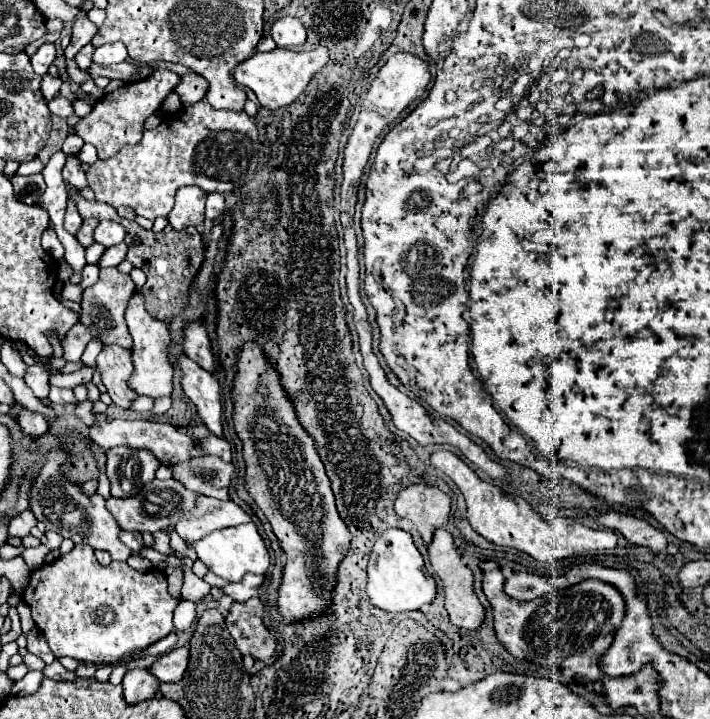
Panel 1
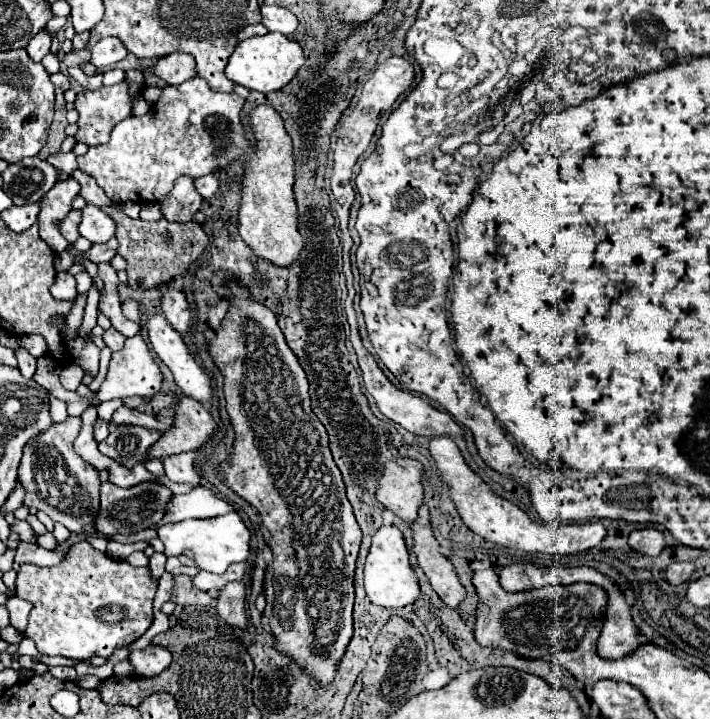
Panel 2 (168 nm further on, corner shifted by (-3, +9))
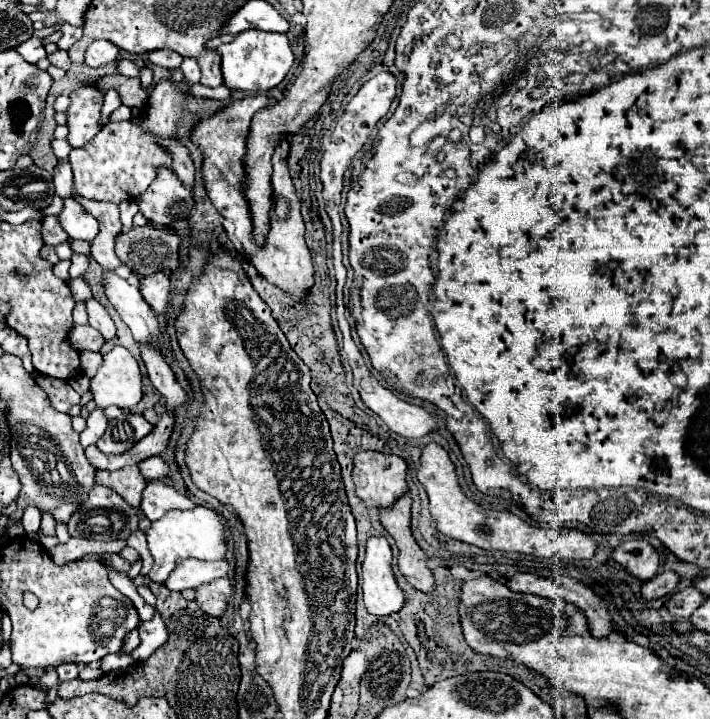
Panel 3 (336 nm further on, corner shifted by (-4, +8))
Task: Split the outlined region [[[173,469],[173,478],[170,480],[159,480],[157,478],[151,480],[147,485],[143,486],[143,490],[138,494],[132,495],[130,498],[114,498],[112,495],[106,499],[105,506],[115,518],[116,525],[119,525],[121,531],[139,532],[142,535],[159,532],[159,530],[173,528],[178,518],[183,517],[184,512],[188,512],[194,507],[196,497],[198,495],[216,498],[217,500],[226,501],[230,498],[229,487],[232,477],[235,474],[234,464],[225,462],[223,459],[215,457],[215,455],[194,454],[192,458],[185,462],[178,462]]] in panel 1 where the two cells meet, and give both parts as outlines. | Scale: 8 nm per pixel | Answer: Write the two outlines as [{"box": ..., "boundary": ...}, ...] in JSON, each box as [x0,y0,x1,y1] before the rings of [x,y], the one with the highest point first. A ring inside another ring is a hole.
[{"box":[172,453,235,501],"boundary":[[[196,453],[185,462],[176,463],[172,469],[172,479],[187,490],[221,501],[230,499],[229,487],[235,474],[234,464],[215,455]]]},{"box":[105,479,198,535],"boundary":[[[175,479],[151,480],[143,486],[143,490],[130,498],[114,498],[112,495],[106,499],[105,506],[115,518],[116,525],[121,531],[139,532],[142,535],[159,532],[159,530],[173,528],[178,518],[183,517],[184,512],[188,512],[194,507],[198,493],[191,492],[187,488],[176,482]]]}]

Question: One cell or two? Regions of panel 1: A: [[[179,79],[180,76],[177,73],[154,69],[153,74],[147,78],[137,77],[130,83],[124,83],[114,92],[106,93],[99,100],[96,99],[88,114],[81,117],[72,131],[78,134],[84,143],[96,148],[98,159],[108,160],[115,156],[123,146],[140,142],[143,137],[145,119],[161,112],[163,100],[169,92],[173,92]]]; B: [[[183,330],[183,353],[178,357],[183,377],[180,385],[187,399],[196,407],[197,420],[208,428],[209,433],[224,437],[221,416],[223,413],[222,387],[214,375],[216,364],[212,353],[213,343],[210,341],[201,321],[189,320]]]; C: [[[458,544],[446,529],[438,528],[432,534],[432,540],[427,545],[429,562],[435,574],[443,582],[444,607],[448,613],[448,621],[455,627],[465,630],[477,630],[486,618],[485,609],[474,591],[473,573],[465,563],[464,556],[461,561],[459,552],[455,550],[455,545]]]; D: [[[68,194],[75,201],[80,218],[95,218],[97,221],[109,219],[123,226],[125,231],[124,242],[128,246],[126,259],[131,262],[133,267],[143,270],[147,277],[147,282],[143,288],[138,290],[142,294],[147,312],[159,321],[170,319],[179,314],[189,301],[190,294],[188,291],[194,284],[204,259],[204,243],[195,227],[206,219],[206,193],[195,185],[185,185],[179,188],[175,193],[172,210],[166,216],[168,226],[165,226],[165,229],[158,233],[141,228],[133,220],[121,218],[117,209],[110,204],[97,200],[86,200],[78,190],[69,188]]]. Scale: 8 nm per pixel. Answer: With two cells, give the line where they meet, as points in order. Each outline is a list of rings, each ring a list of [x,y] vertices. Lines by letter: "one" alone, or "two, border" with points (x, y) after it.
A: one
B: two, border (183, 351), (188, 357), (213, 373)
C: one
D: two, border (168, 225), (178, 230), (187, 226), (194, 227)

